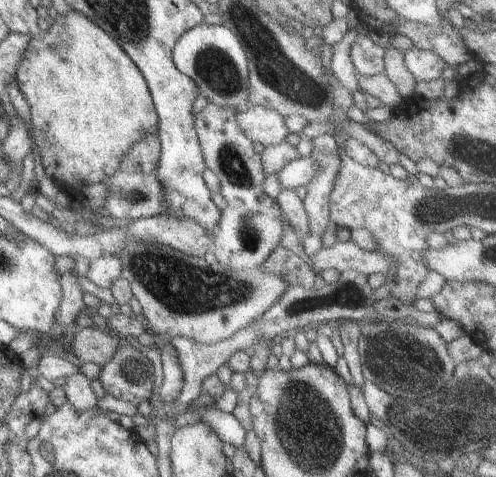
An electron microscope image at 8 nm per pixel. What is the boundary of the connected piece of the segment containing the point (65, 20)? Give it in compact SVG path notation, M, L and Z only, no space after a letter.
M73 9L57 15L43 36L27 44L15 70L15 84L29 106L30 136L39 150L44 173L67 196L79 196L87 184L97 188L105 176L117 170L121 156L137 140L157 130L148 88L133 61L106 32Z

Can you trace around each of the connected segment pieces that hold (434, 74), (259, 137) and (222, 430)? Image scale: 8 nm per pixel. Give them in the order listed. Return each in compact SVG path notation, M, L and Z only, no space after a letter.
M411 47L402 52L405 68L416 80L429 82L437 79L445 66L434 52Z
M252 106L235 114L241 134L249 142L263 146L279 144L288 135L283 117L275 110L265 106Z
M205 406L196 413L201 422L207 422L209 430L213 430L222 442L229 442L235 448L241 448L245 440L245 430L231 413L225 413L215 406Z

